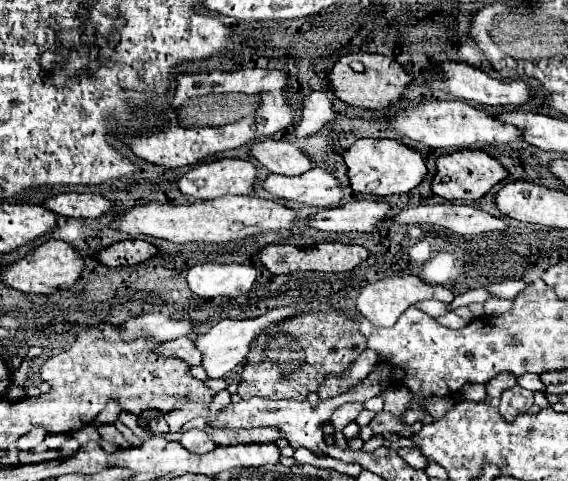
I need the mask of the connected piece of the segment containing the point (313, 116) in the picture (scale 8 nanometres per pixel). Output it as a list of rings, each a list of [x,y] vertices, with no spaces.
[[[324,90],[310,92],[308,96],[302,96],[300,102],[302,102],[302,114],[294,126],[294,136],[298,138],[306,138],[318,132],[334,116],[332,104],[326,98]]]

